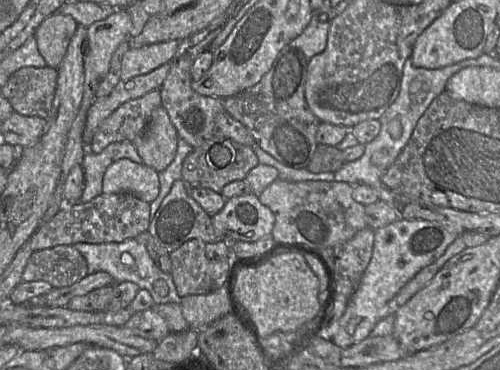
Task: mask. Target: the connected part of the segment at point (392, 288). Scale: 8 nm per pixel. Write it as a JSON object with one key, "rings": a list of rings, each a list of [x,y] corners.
{"rings":[[[398,219],[374,230],[372,257],[346,310],[332,329],[331,341],[347,348],[366,339],[383,318],[383,308],[424,267],[435,262],[458,235],[438,222]]]}

